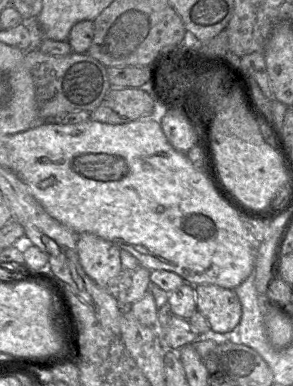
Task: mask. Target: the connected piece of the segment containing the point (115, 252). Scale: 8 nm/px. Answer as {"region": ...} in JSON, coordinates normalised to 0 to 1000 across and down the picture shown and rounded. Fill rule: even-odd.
{"region":[[[266,606],[263,650],[273,681],[290,707],[345,746],[379,749],[392,767],[392,733],[416,702],[410,642],[389,630],[355,622],[321,606]]]}

